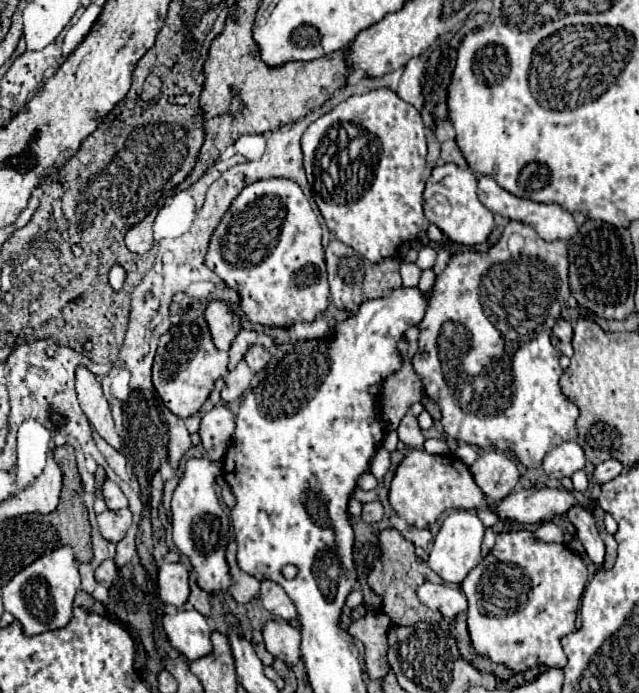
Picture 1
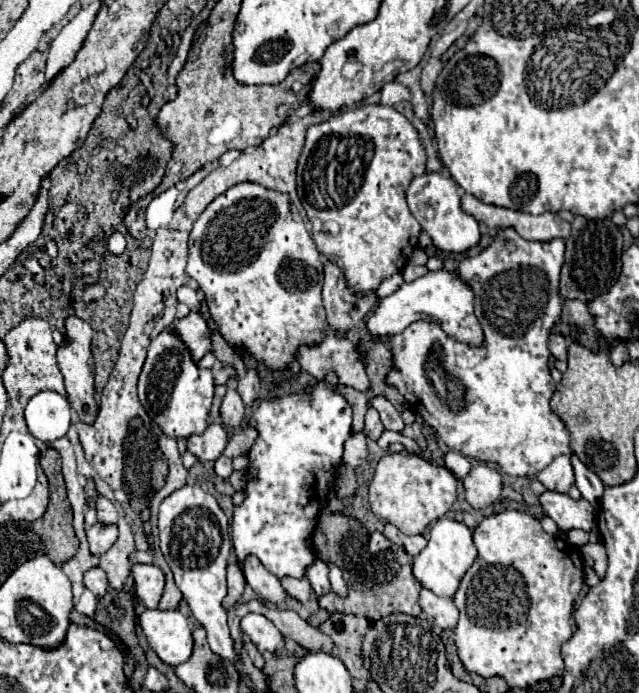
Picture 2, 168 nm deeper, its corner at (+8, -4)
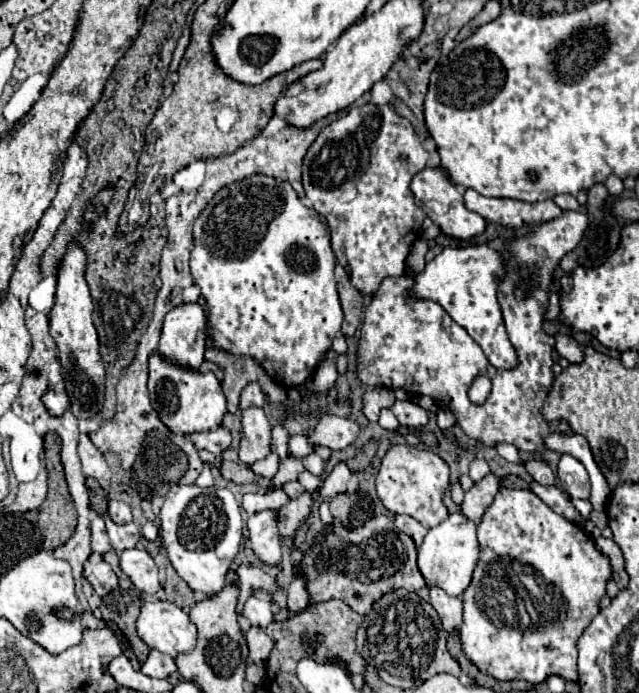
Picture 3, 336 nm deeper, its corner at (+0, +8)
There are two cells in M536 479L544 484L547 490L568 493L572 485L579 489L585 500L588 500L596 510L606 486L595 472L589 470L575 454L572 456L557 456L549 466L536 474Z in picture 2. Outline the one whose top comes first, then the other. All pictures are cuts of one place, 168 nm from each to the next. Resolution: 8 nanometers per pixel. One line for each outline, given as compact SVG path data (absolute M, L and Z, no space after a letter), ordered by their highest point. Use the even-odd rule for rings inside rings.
M575 454L571 456L571 462L574 469L574 486L585 500L588 500L596 510L600 507L600 500L604 494L606 486L600 480L595 472L589 470Z
M557 456L549 466L536 474L536 479L544 484L547 490L568 493L569 487L575 483L571 456Z

